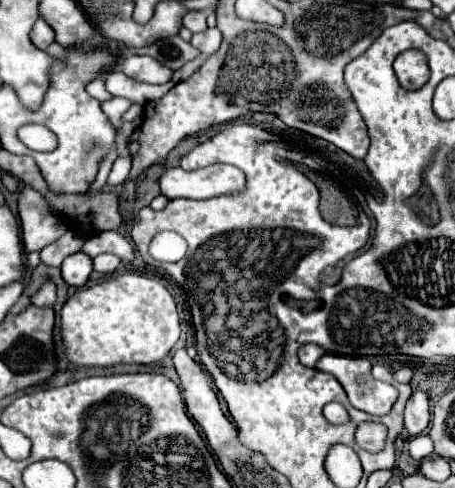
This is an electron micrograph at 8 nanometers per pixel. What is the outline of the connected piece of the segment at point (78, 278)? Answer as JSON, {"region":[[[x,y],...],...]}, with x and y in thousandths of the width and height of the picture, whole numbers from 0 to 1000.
{"region":[[[182,514],[152,523],[152,527],[138,535],[138,543],[134,543],[134,564],[138,564],[138,572],[143,572],[152,584],[160,584],[160,588],[182,588],[182,584],[191,580],[191,572],[196,572],[200,555],[204,555],[200,527],[196,527],[191,518],[182,518]]]}

